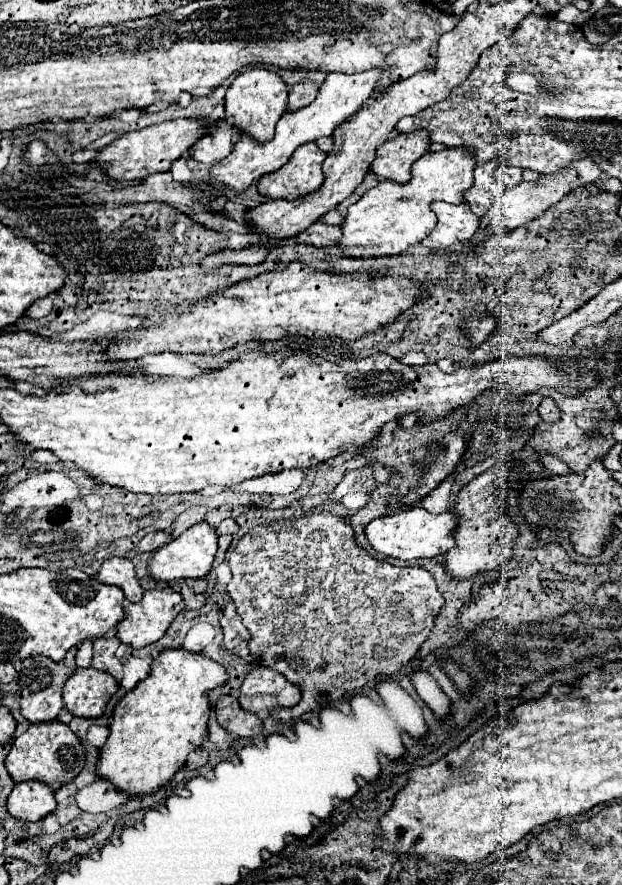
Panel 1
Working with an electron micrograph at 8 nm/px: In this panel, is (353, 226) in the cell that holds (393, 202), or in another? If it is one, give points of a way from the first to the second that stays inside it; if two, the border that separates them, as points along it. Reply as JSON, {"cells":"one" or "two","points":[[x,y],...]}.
{"cells":"one","points":[[375,218]]}

